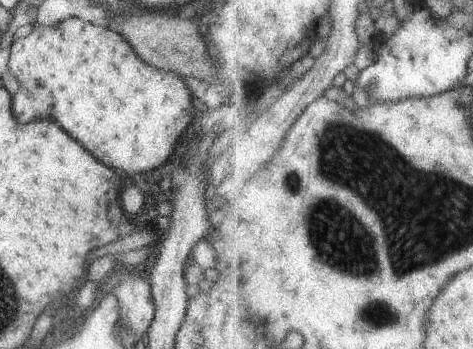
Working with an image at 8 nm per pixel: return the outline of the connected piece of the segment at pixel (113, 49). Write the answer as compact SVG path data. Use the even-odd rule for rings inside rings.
M70 17L63 20L57 27L43 27L34 24L35 30L28 36L12 41L10 47L9 69L18 80L20 90L12 95L11 111L14 118L20 124L28 124L40 119L48 119L57 122L62 130L65 130L74 140L77 140L90 154L93 154L101 163L119 171L120 174L142 174L142 172L152 172L158 166L165 164L166 160L174 154L182 134L186 128L194 122L195 114L192 114L191 92L186 88L186 81L177 74L169 73L151 67L143 58L132 48L132 45L114 28L104 28L87 23L77 17Z

